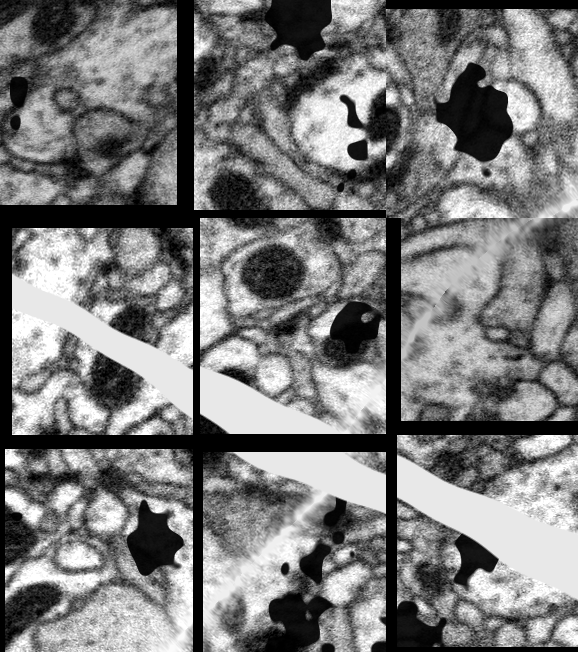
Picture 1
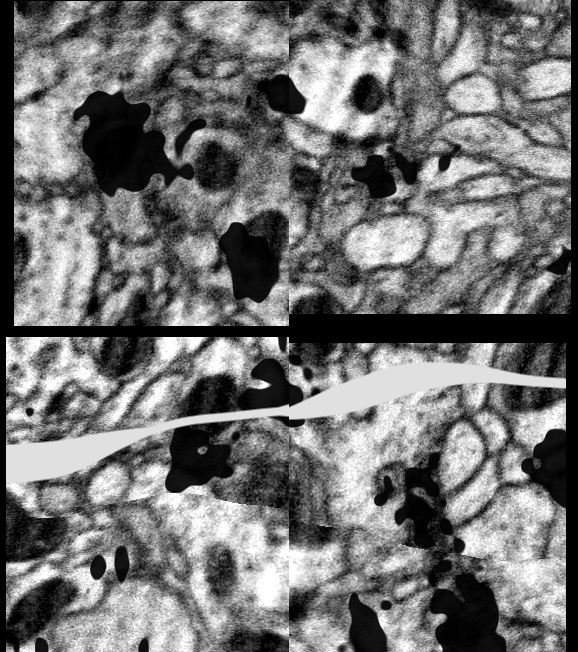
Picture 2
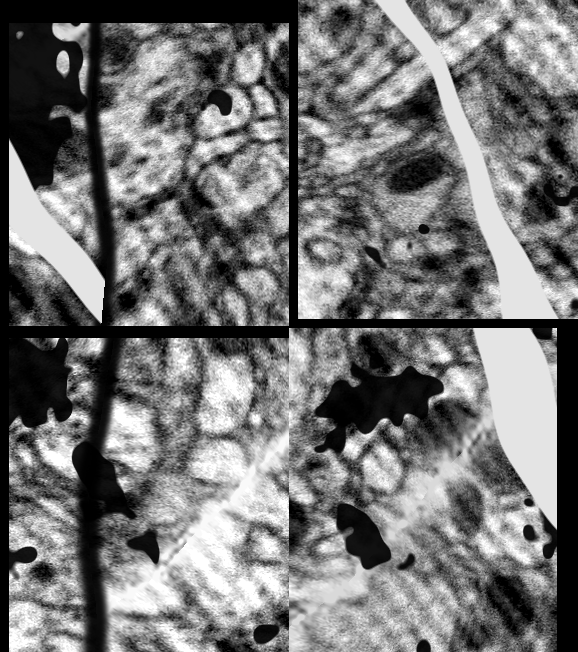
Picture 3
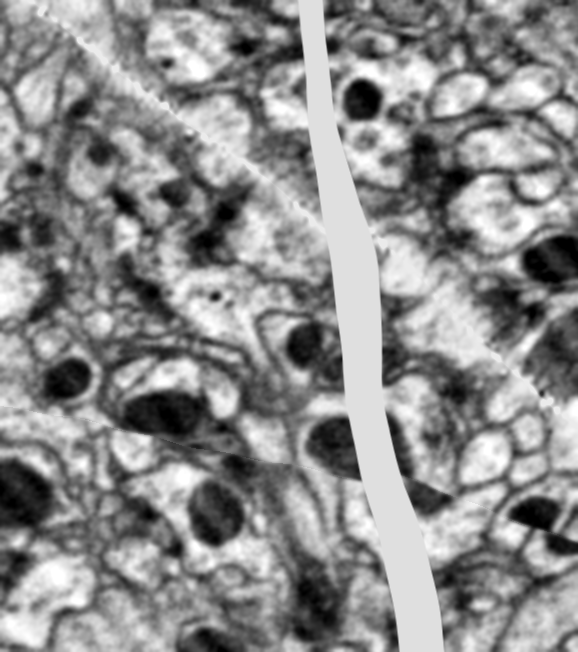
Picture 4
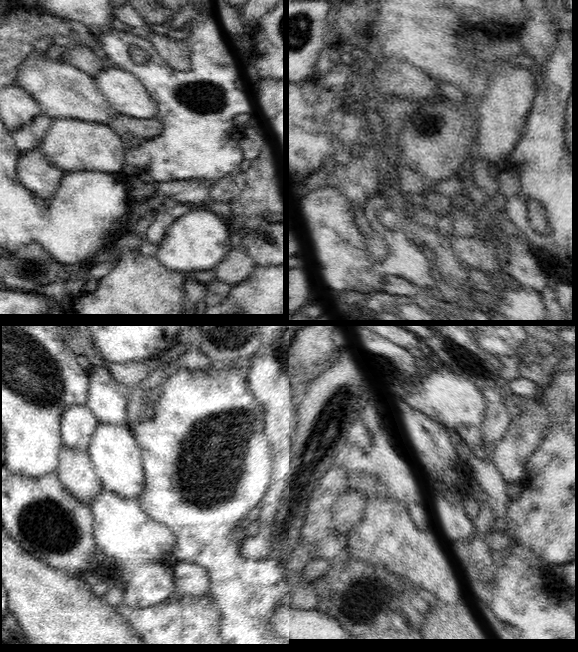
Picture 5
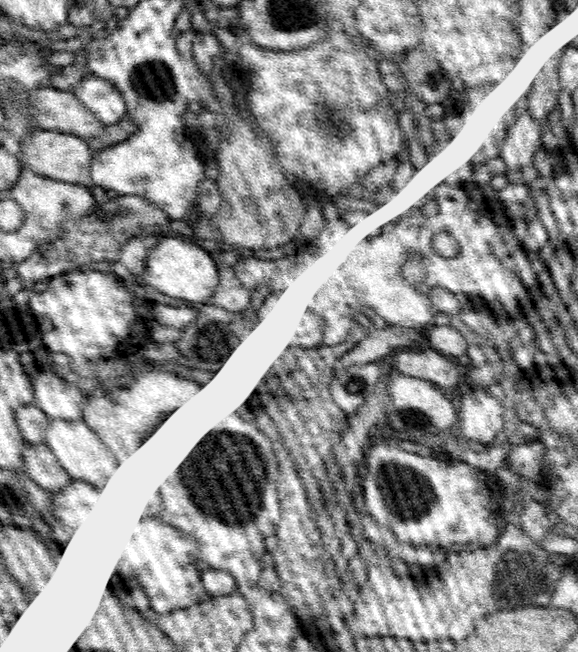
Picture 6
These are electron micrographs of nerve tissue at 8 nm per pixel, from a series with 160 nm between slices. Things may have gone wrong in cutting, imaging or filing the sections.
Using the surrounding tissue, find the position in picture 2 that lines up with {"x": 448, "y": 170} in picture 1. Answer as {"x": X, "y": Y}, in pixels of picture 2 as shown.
{"x": 429, "y": 136}

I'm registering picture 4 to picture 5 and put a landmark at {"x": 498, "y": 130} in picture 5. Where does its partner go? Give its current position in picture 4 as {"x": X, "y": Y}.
{"x": 37, "y": 134}

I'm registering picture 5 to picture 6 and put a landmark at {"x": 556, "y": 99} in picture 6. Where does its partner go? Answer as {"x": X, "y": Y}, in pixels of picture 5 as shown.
{"x": 547, "y": 89}

